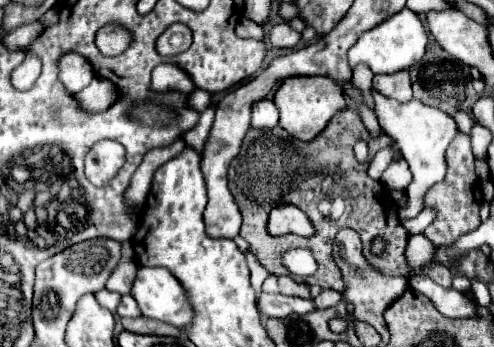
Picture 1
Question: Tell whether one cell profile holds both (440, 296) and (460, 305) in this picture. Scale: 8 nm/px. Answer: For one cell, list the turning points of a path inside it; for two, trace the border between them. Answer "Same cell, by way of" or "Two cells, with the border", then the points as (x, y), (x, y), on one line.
Same cell, by way of (450, 302)

